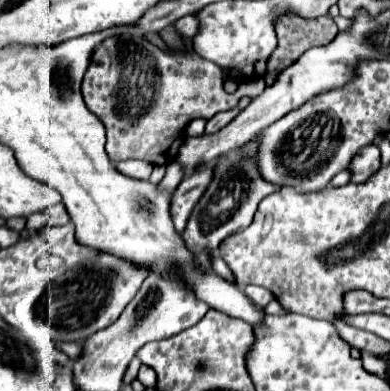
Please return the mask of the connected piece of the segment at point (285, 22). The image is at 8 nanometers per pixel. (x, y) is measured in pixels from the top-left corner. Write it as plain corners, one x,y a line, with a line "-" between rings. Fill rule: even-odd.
279,16
275,22
277,30
277,48
271,60
267,60
267,72
279,74
285,66
299,60
299,56
313,48
329,44
335,38
337,26
331,18
319,16
315,20
303,20
301,16

